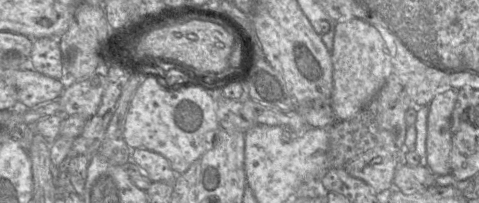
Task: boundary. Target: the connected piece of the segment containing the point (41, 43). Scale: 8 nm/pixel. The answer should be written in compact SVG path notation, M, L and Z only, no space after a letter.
M58 37L33 39L32 51L27 64L20 69L33 69L45 76L63 79L64 68Z

